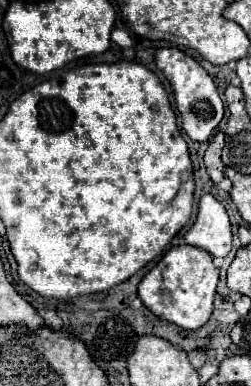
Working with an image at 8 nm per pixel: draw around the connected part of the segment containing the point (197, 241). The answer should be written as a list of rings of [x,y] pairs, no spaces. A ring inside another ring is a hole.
[[[202,195],[198,201],[198,217],[184,235],[188,245],[208,251],[212,257],[226,257],[232,249],[232,227],[226,209],[212,197]]]

